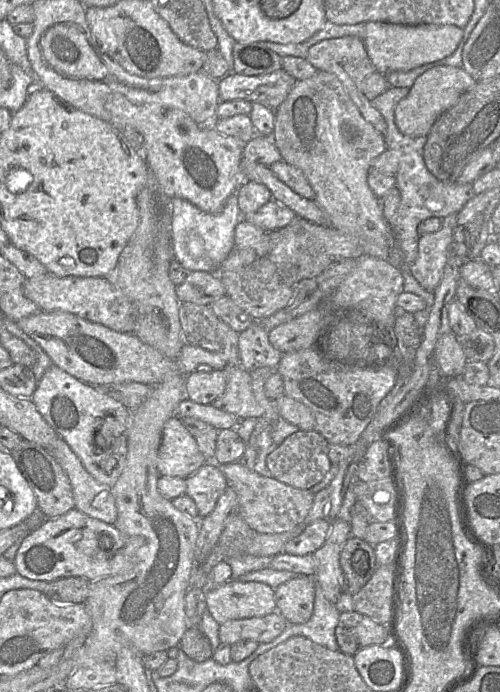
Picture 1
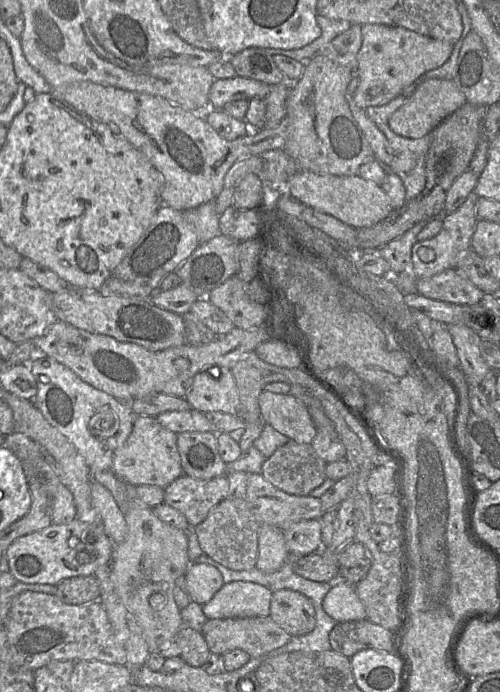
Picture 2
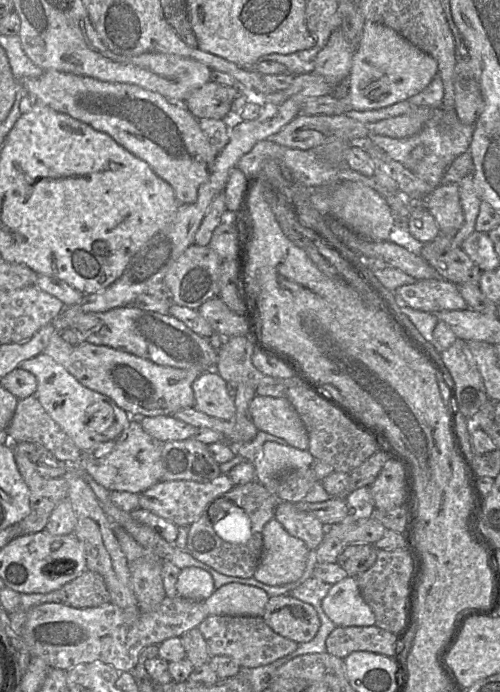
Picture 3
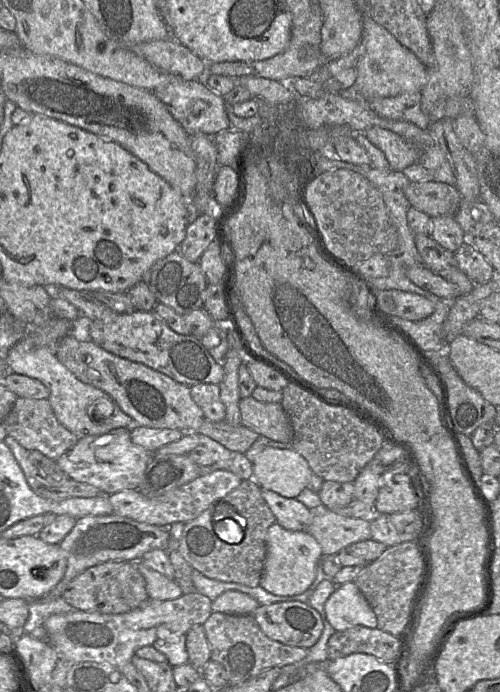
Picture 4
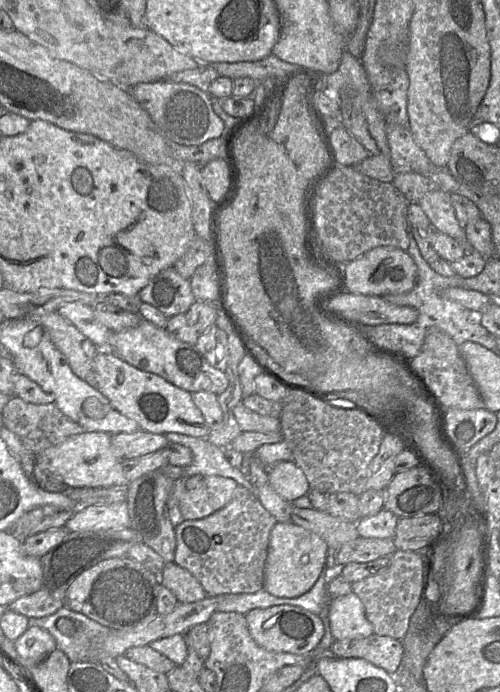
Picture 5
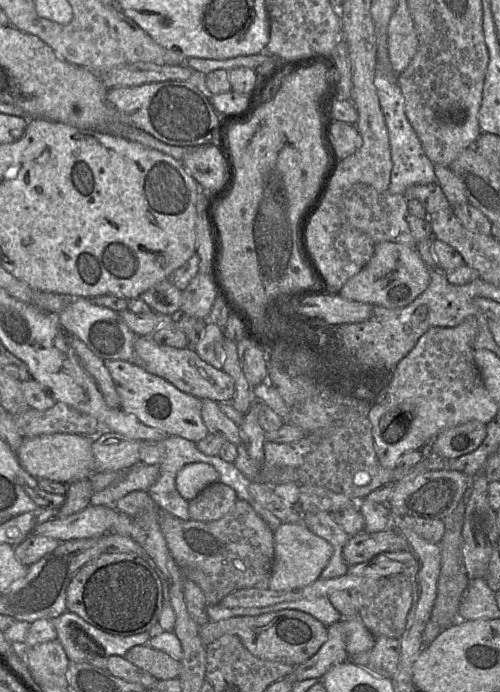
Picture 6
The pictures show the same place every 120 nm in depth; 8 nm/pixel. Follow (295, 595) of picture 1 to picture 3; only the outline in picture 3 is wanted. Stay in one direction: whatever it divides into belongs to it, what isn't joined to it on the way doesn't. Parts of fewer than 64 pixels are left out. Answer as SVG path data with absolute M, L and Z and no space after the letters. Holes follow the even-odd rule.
M290 595L270 597L262 619L275 633L297 644L311 641L320 627L314 607Z

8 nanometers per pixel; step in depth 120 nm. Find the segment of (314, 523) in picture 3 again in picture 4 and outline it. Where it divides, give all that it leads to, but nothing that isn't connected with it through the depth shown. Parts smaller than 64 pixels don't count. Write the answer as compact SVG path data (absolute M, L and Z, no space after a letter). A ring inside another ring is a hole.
M261 488L261 493L275 516L276 523L290 531L308 531L313 512L296 498L286 498Z

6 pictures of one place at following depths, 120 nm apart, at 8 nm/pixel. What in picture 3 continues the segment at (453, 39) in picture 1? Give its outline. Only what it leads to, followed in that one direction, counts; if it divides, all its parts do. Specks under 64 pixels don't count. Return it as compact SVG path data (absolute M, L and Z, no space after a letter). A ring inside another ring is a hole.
M366 21L360 42L354 51L352 65L347 81L349 93L345 98L336 98L331 94L308 98L301 106L300 114L305 115L345 115L347 112L380 109L407 100L421 92L437 75L438 64L429 54L418 49L396 31L377 22Z

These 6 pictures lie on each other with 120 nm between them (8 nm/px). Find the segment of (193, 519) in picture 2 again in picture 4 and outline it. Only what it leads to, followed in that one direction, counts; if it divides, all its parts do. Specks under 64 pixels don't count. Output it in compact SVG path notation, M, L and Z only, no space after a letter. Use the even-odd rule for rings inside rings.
M216 470L201 475L191 482L172 489L162 496L147 498L136 490L124 490L109 495L112 505L112 514L130 518L137 522L147 523L160 527L169 527L172 523L188 523L198 517L216 501L224 498L236 489L242 480L229 470Z

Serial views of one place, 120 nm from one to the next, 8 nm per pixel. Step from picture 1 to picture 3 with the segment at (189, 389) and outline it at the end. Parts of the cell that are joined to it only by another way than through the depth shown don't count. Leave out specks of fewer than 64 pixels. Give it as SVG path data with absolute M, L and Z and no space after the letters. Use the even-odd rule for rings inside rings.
M215 370L201 373L192 383L194 408L221 420L234 420L233 389Z

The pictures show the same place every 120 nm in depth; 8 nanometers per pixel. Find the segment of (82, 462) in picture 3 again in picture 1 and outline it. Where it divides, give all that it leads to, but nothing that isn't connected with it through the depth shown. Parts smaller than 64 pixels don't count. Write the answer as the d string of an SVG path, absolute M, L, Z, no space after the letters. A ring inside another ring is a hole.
M172 416L163 427L157 457L160 476L187 478L206 462L196 440L183 424L182 418Z

